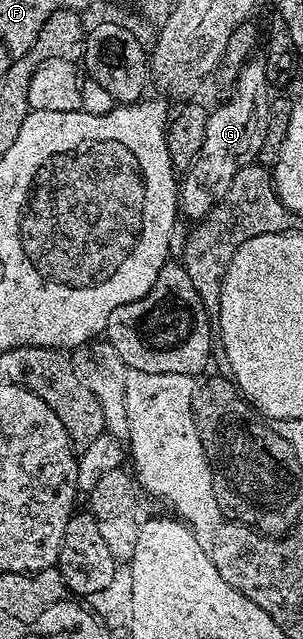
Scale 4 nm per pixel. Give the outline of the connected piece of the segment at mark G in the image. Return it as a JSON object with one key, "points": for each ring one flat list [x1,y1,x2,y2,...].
{"points":[[250,60,239,71,232,95,219,103,216,110,209,111,208,126,204,130,204,146,200,146,197,158,185,169,180,180,178,206,181,215,187,216,190,222,203,220,208,210,216,207,224,194,228,194,232,178,236,178,244,166,257,161,258,151,262,149,267,137,262,128,271,127,268,91,270,85,267,82,265,63]]}

